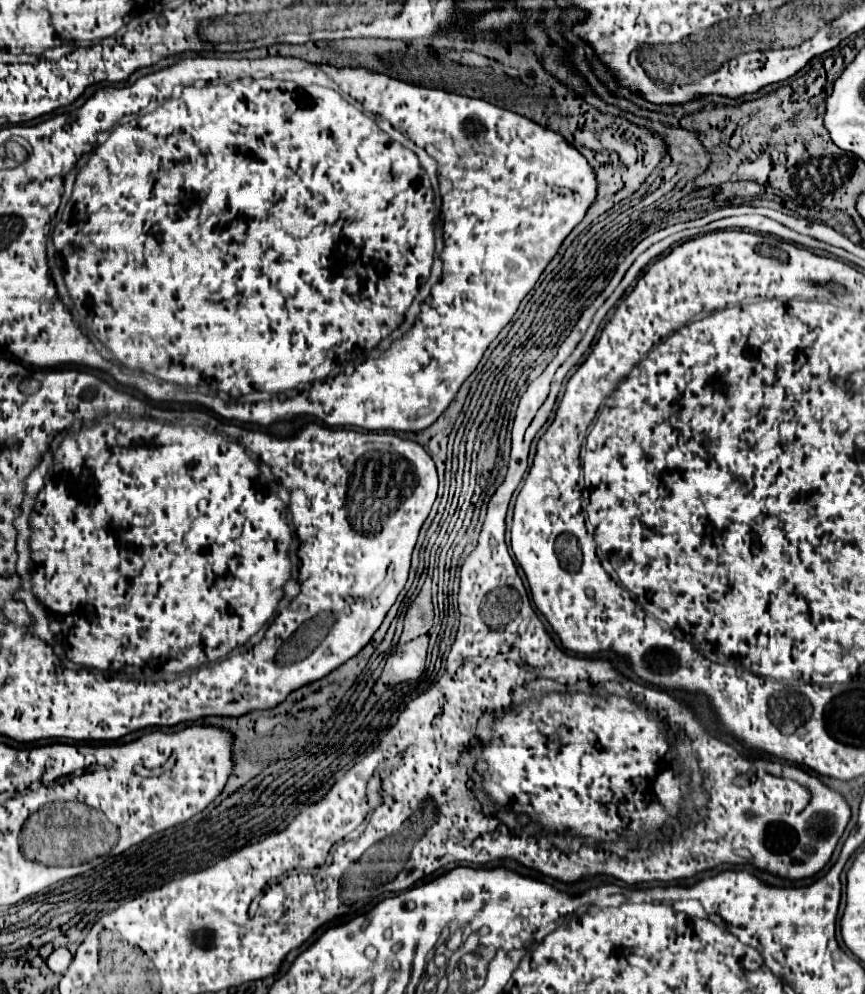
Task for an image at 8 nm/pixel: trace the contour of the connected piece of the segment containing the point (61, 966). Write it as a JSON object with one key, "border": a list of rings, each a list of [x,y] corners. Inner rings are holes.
{"border":[[[61,947],[61,949],[55,949],[55,951],[47,957],[47,967],[49,967],[53,973],[63,975],[63,973],[67,971],[71,959],[73,959],[73,955],[69,953],[69,949],[63,949],[63,947]]]}

